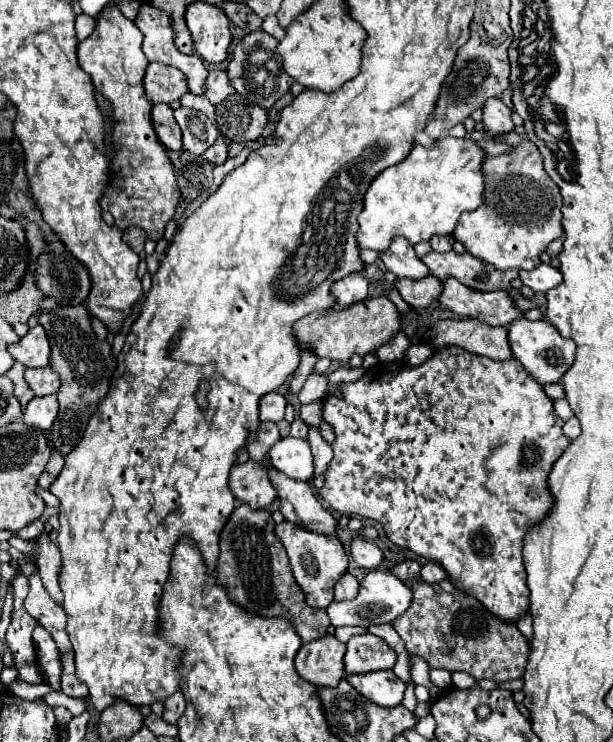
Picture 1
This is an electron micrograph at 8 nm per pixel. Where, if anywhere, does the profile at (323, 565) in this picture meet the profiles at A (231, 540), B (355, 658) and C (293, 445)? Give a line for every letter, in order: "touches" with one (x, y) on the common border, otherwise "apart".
A: touches (292, 572)
B: apart
C: apart

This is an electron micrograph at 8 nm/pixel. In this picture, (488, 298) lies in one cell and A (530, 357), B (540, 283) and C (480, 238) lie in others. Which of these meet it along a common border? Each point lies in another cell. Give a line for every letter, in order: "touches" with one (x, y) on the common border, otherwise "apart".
A: touches (514, 320)
B: apart
C: apart

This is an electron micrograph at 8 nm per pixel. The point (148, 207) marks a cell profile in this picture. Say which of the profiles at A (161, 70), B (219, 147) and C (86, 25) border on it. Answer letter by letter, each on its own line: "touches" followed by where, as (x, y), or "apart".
A: touches (144, 88)
B: apart
C: touches (92, 30)

